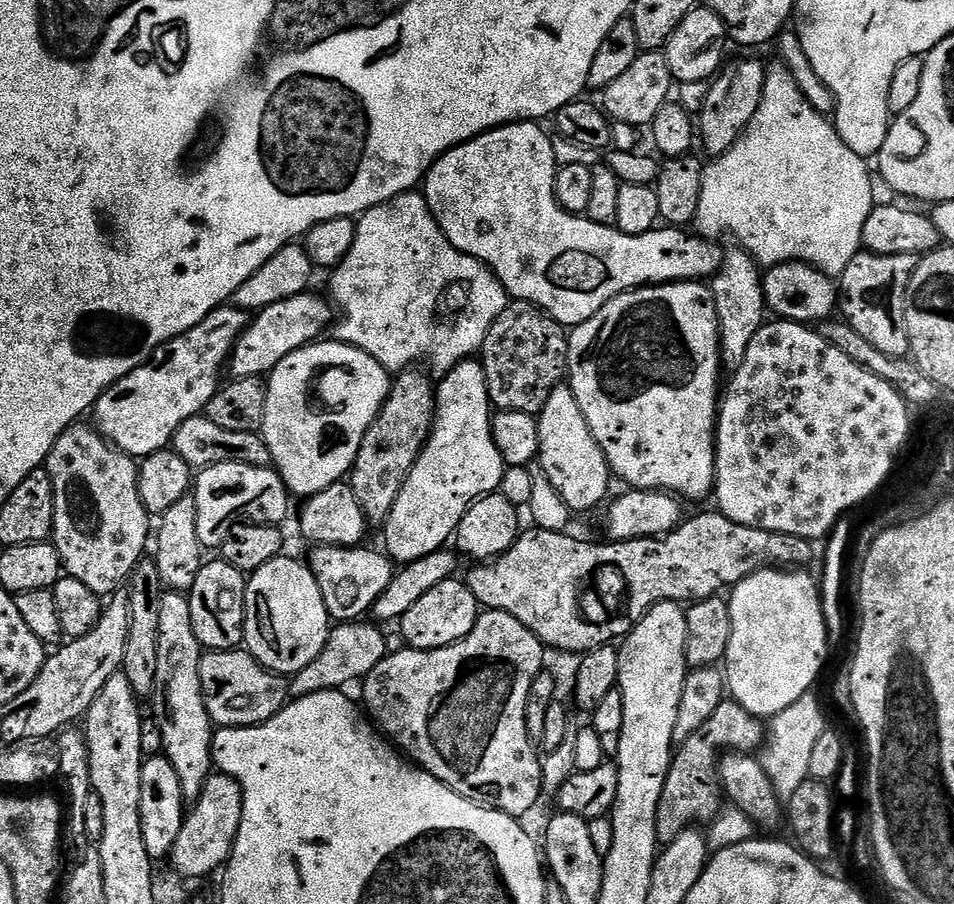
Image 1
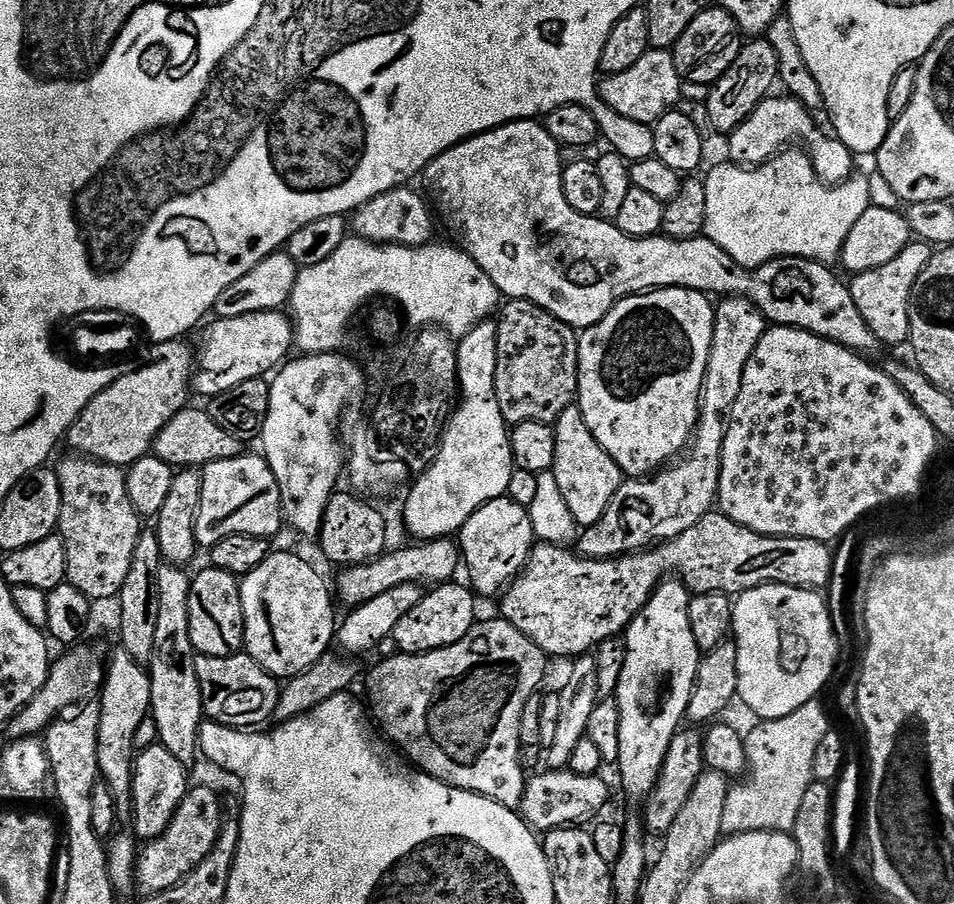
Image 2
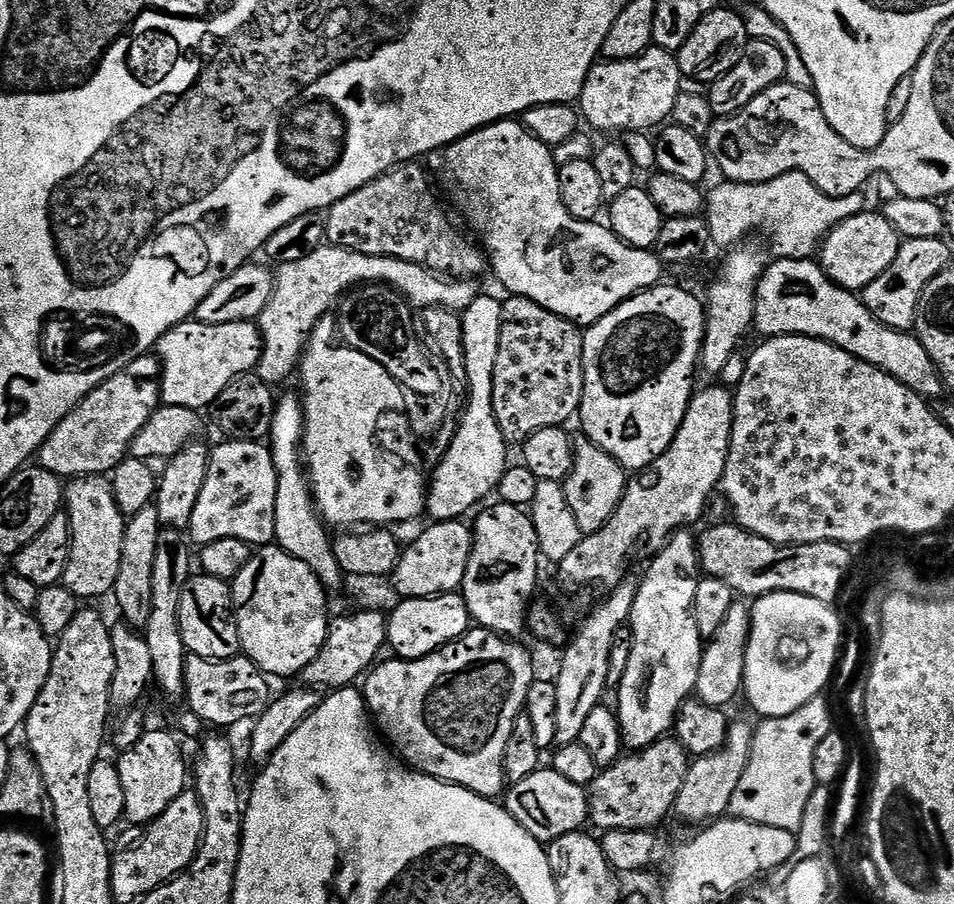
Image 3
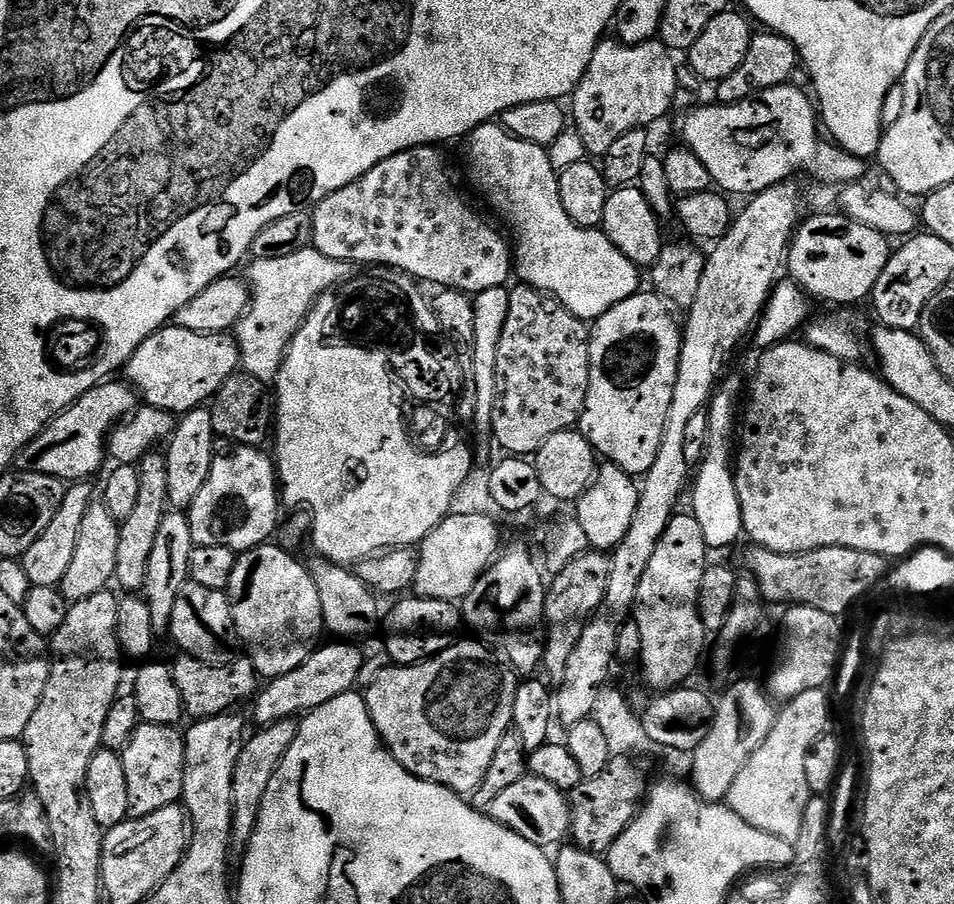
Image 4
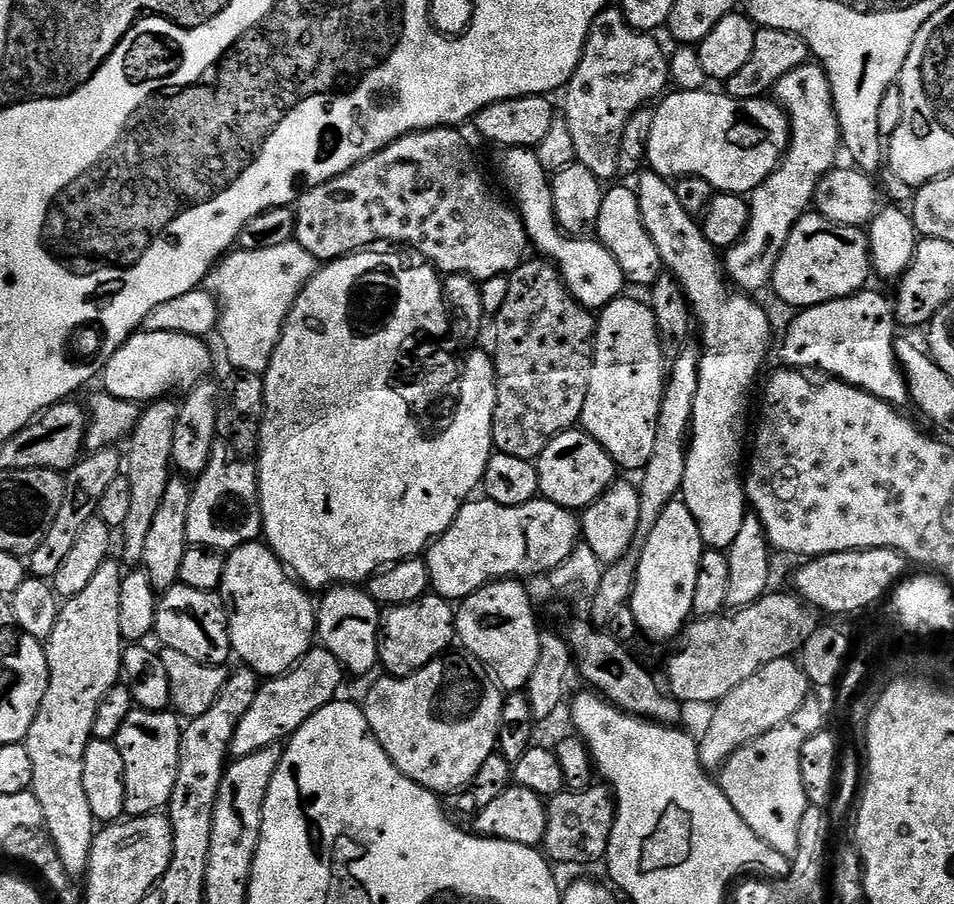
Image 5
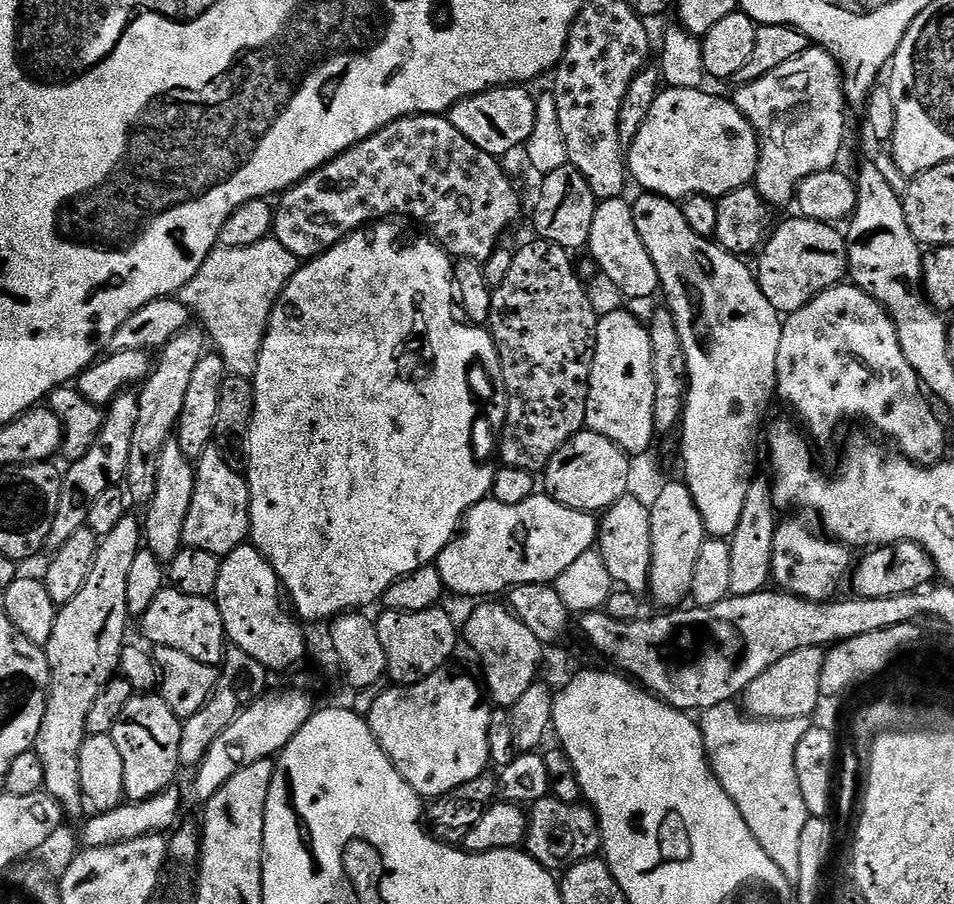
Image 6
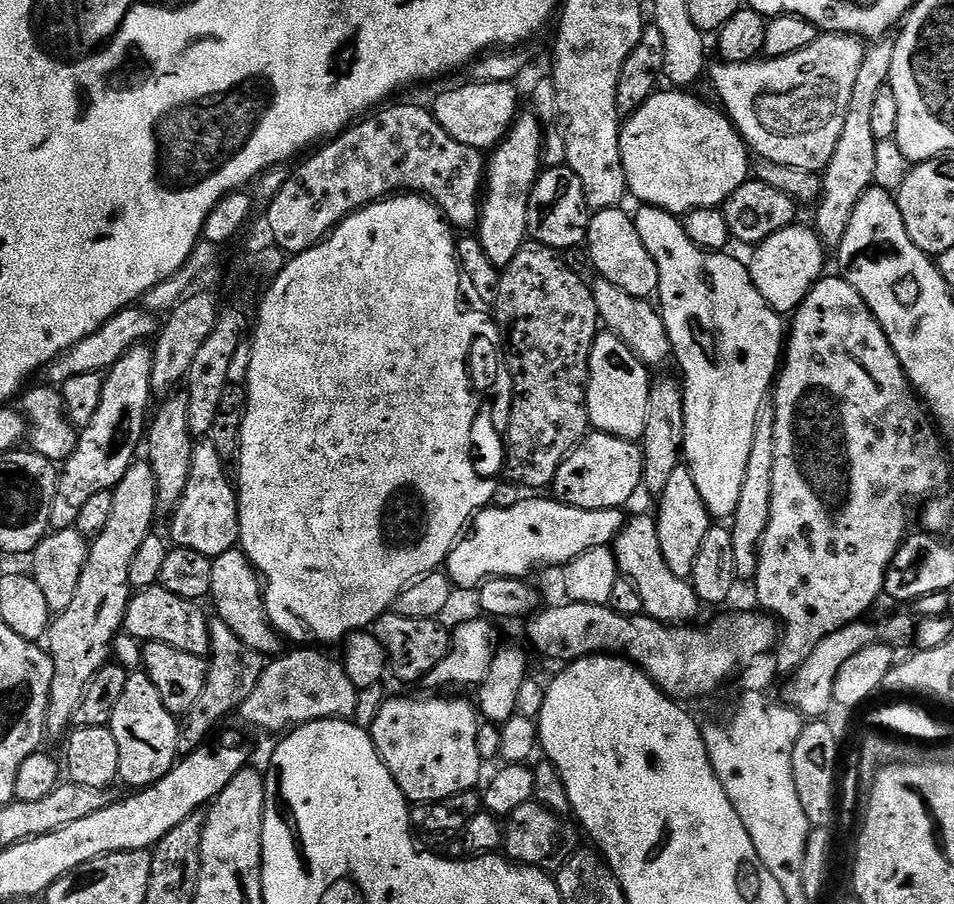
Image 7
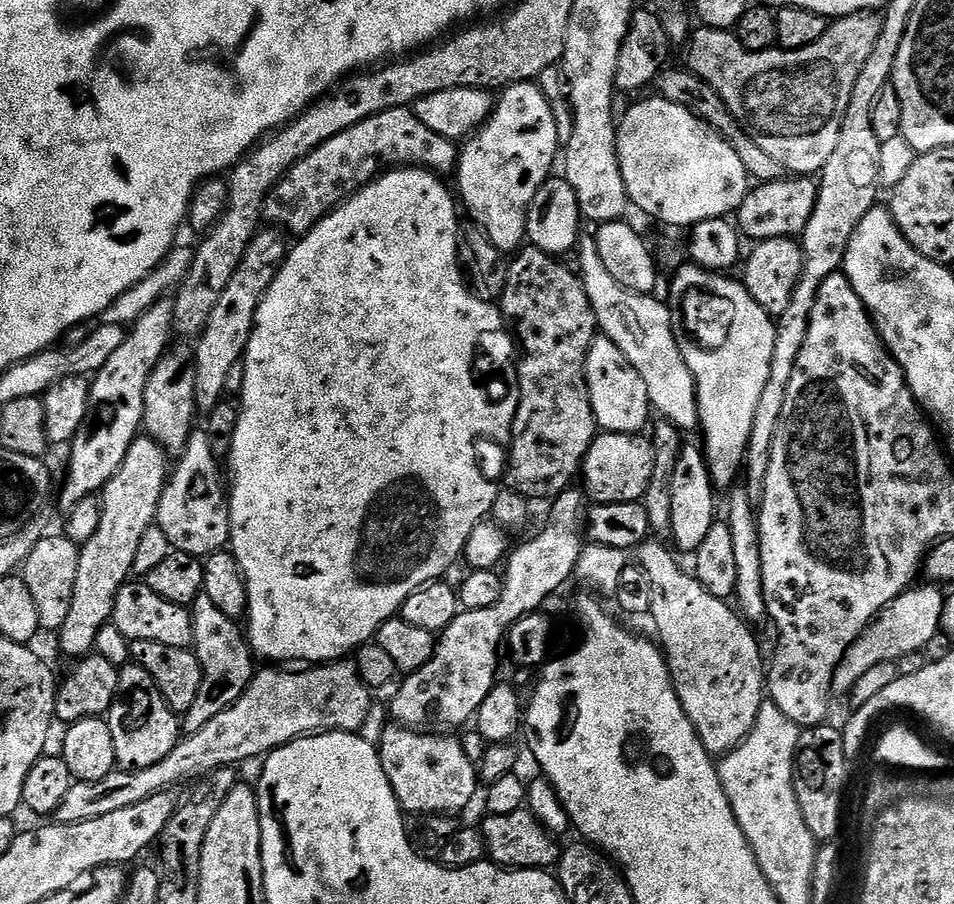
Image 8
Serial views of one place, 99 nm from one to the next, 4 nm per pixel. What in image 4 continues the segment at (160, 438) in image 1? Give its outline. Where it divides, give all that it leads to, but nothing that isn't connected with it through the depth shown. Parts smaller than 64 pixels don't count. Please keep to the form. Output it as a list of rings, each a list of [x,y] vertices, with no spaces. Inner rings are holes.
[[[113,379],[92,388],[69,408],[59,412],[41,432],[17,454],[15,471],[46,474],[65,482],[88,482],[106,461],[106,445],[112,429],[138,407],[138,393],[131,383]]]

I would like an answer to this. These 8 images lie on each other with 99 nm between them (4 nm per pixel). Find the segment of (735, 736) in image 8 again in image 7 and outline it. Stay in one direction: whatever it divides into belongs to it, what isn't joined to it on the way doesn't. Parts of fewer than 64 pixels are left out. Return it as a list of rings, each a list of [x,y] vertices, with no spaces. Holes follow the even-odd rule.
[[[655,515],[627,517],[624,528],[614,541],[616,565],[620,575],[626,577],[634,586],[638,586],[638,594],[642,594],[643,615],[662,620],[665,624],[682,624],[692,622],[702,611],[696,591],[685,577],[676,576],[666,566],[662,558],[662,546],[658,542],[658,526]]]

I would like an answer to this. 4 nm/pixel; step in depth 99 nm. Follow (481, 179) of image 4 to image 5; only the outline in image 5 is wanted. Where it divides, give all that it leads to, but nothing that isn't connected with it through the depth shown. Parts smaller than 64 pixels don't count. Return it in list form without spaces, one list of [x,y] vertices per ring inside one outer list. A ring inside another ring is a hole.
[[[510,148],[503,153],[500,160],[500,180],[504,183],[506,191],[512,195],[511,203],[520,214],[520,220],[524,224],[524,229],[528,231],[528,239],[531,247],[536,248],[543,259],[551,262],[559,268],[560,276],[564,280],[565,286],[570,290],[570,294],[582,307],[589,310],[599,310],[606,307],[611,300],[617,299],[620,292],[626,288],[626,281],[618,262],[614,262],[614,256],[610,250],[606,250],[604,245],[595,238],[577,238],[564,233],[556,227],[556,215],[554,214],[554,198],[552,197],[552,182],[550,173],[543,168],[537,153],[530,148]]]

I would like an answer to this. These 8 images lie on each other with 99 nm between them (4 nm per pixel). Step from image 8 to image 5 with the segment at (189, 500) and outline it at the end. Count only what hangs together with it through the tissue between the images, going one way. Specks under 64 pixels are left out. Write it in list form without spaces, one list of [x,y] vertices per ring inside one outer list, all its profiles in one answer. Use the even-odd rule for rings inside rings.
[[[217,446],[212,450],[212,457],[201,476],[195,477],[190,510],[186,518],[186,534],[189,545],[201,544],[207,548],[231,550],[259,541],[264,523],[260,513],[260,477],[255,463],[247,464],[247,459],[237,458],[227,447]]]

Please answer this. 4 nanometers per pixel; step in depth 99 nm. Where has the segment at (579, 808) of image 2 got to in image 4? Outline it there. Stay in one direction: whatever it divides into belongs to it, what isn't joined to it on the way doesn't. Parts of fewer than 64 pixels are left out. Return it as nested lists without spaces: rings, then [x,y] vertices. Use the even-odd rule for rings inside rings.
[[[531,774],[522,778],[515,786],[510,786],[498,798],[494,798],[492,805],[486,809],[487,815],[505,824],[510,830],[522,834],[526,842],[534,842],[539,848],[551,849],[551,844],[559,845],[560,839],[569,835],[572,823],[570,822],[570,806],[568,796],[558,786],[550,786],[542,778]]]

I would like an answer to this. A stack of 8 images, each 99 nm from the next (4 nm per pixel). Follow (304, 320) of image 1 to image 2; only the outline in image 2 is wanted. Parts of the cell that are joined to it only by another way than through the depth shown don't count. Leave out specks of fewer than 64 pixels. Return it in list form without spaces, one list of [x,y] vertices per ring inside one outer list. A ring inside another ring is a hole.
[[[283,311],[255,312],[213,321],[204,332],[200,348],[198,344],[198,355],[194,360],[194,388],[204,398],[234,390],[234,386],[239,386],[241,382],[267,377],[273,370],[279,369],[293,351],[292,321]]]

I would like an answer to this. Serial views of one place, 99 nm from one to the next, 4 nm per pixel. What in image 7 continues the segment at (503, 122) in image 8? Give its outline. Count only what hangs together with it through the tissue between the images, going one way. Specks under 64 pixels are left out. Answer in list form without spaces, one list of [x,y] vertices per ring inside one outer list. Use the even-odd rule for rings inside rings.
[[[521,114],[516,117],[512,128],[501,144],[491,149],[486,160],[486,187],[480,205],[478,239],[486,258],[494,266],[503,269],[520,253],[528,235],[528,203],[532,185],[542,171],[541,152],[545,129],[535,114]]]

